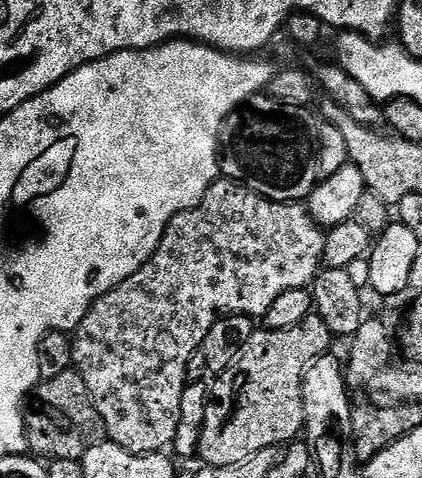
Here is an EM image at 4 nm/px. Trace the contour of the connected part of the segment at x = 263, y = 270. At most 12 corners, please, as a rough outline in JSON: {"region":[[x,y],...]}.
{"region":[[219,177],[72,332],[106,439],[162,453],[225,315],[309,288],[305,202]]}

